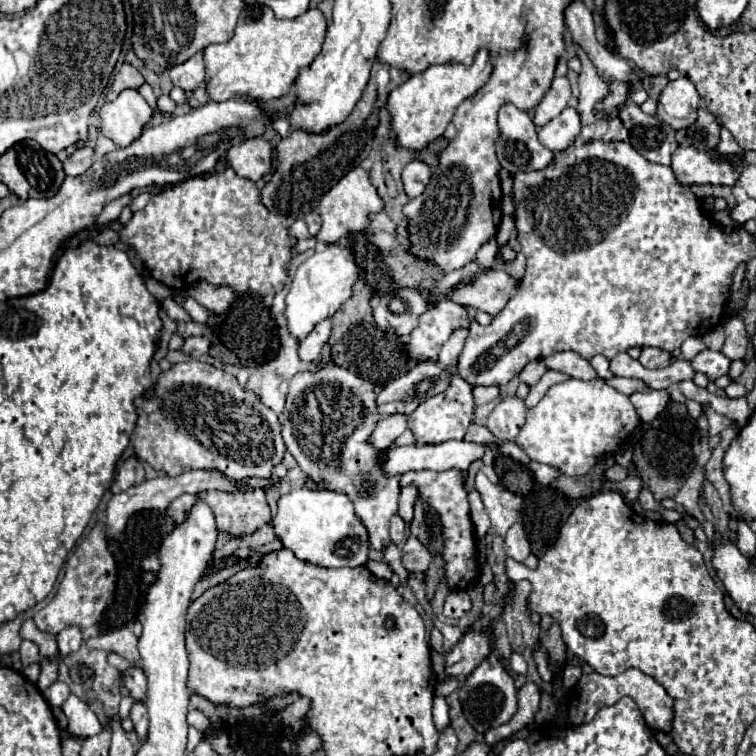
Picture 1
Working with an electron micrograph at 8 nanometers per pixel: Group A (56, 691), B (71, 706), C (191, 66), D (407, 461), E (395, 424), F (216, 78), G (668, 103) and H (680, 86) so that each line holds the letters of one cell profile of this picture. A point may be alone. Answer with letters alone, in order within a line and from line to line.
A
B
C
D
E
F
G H

